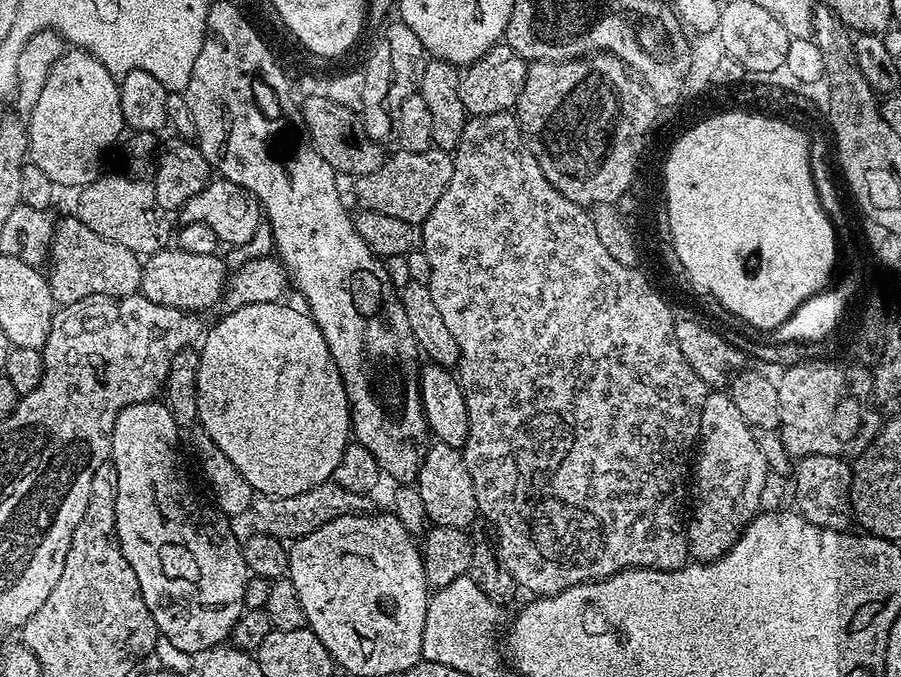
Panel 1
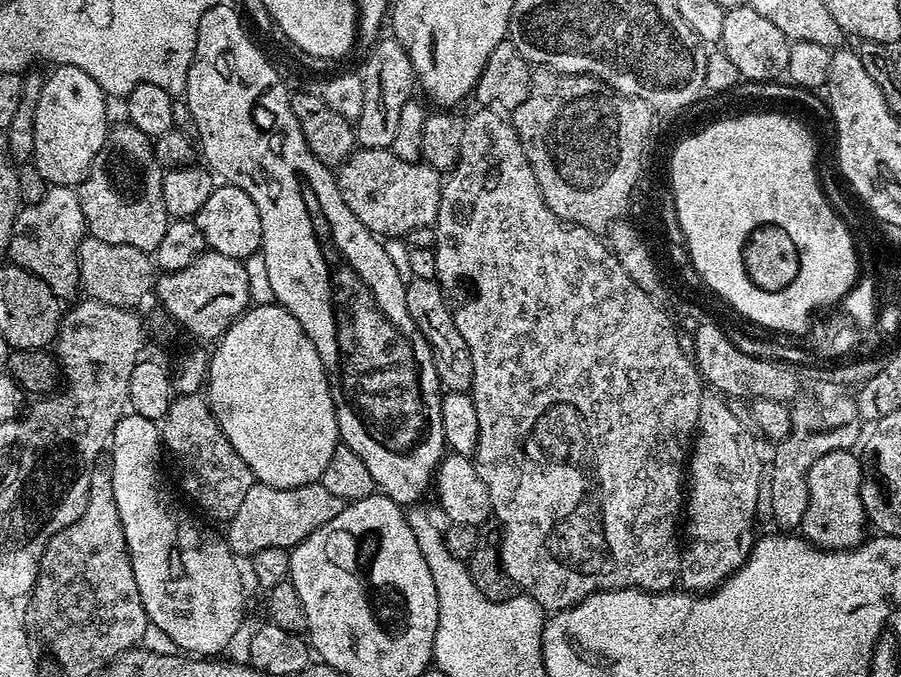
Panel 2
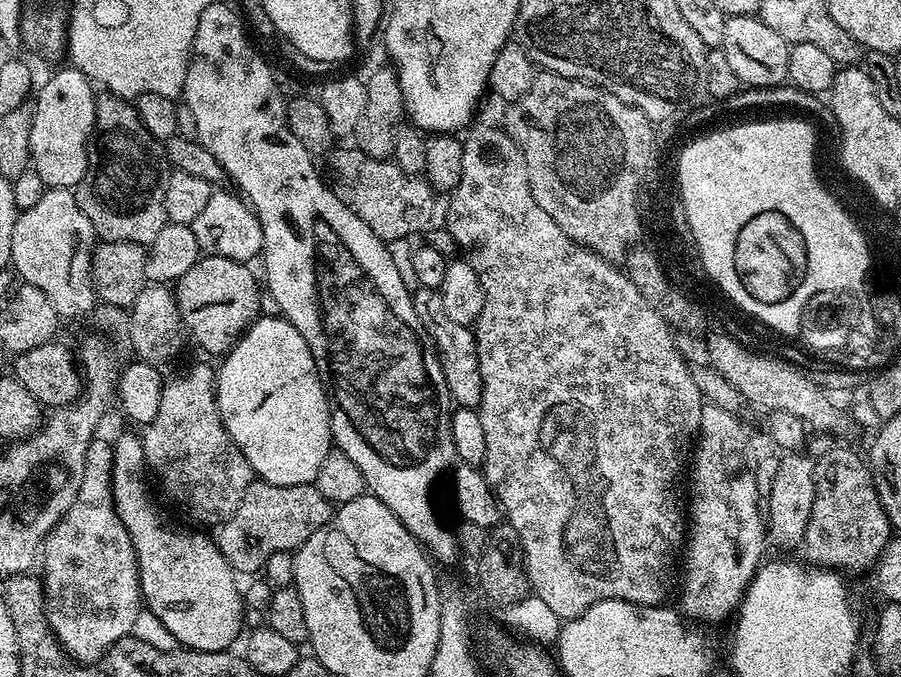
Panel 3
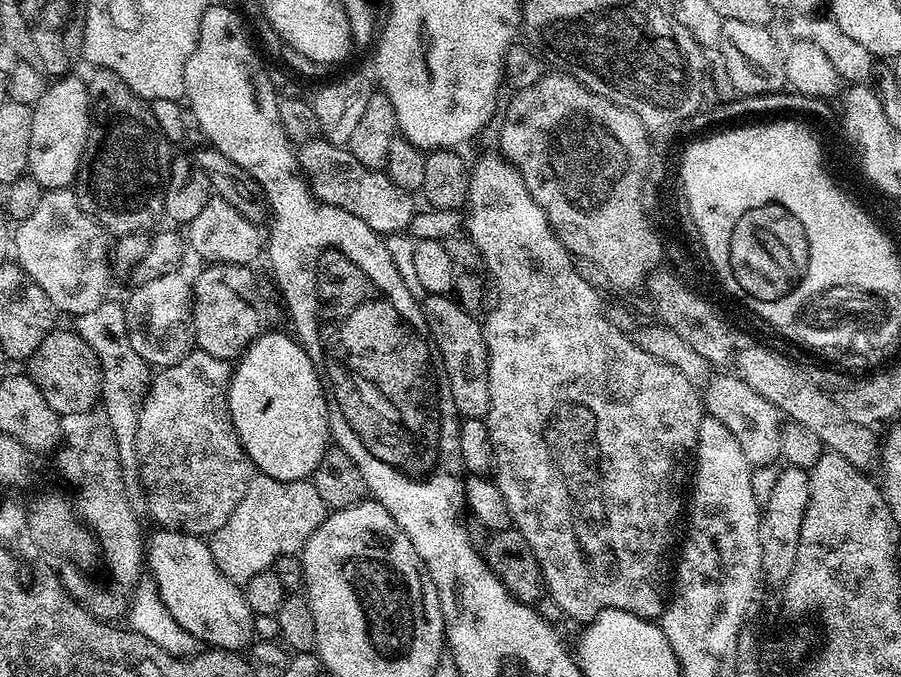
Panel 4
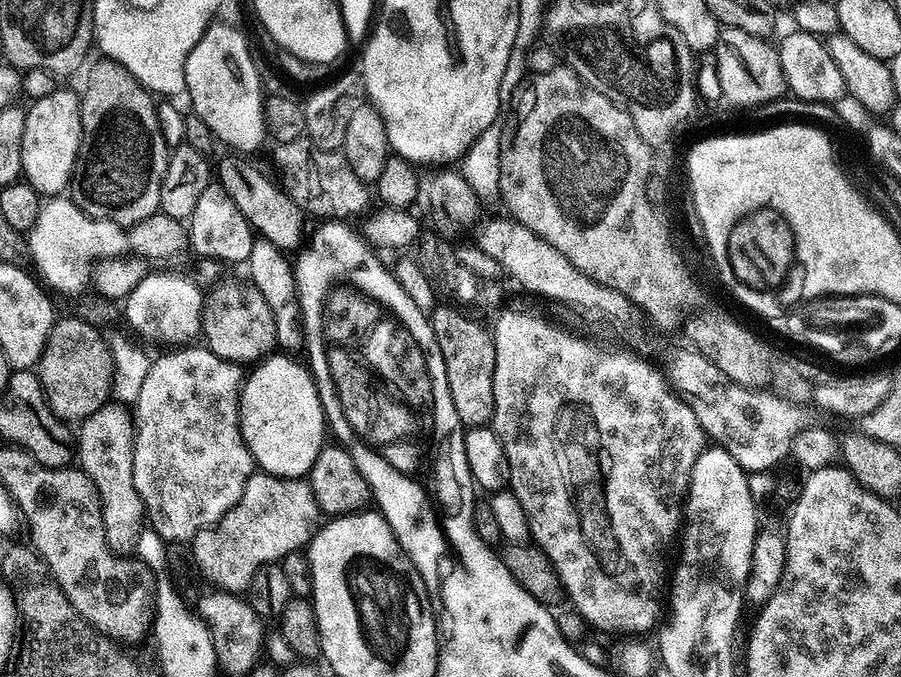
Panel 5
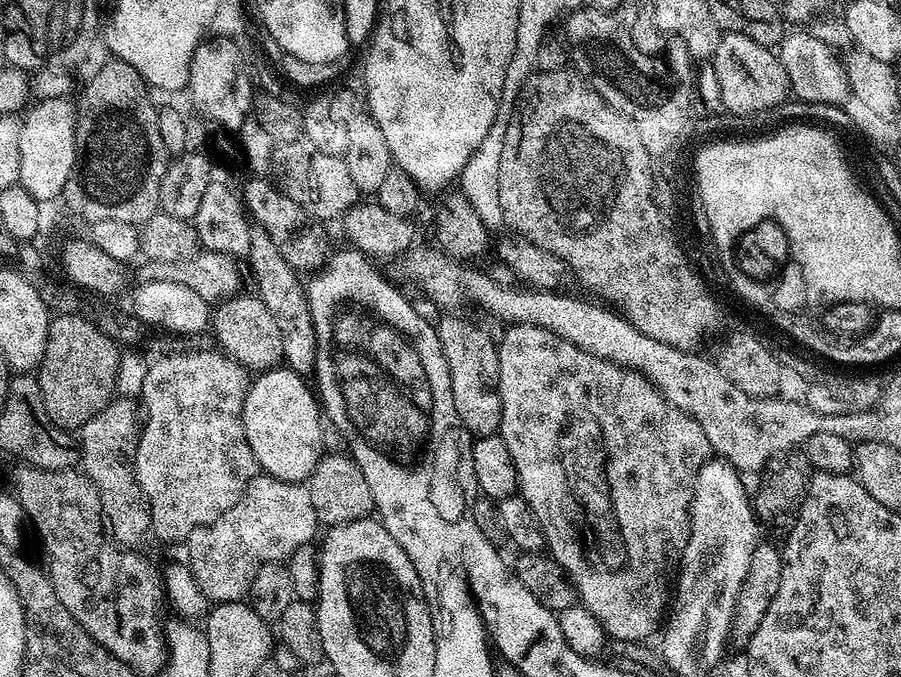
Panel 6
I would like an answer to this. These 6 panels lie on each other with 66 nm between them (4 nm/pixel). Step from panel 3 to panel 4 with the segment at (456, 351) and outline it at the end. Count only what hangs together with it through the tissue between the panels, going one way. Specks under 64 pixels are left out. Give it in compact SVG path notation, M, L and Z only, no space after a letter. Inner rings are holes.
M427 295L424 300L421 303L424 321L443 362L456 413L463 419L483 419L490 404L489 362L483 325L449 295Z

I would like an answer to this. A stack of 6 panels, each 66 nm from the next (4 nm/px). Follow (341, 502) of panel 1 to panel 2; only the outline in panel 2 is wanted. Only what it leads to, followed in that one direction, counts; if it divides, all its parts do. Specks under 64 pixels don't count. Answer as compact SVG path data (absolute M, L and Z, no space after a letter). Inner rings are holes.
M256 482L246 493L246 498L242 498L238 514L227 521L226 539L240 558L251 558L258 550L266 550L270 546L291 550L314 534L314 530L326 526L330 518L338 518L345 503L342 498L338 498L338 494L330 494L330 490L318 482L293 488L272 488L269 484Z

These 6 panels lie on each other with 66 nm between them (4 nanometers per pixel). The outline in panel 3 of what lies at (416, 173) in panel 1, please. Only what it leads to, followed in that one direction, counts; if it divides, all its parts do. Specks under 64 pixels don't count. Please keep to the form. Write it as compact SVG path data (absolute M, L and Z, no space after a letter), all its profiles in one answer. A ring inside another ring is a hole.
M355 146L338 148L327 157L327 175L332 193L350 210L354 210L354 214L358 214L358 218L362 218L362 222L366 222L366 226L370 226L380 240L404 240L415 232L423 233L433 223L434 191L427 180L406 174L391 159L370 158Z

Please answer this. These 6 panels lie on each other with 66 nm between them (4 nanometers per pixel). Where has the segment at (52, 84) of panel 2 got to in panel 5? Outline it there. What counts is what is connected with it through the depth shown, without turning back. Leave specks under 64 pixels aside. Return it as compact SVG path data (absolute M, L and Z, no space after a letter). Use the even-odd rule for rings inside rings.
M53 87L46 98L38 98L27 105L22 130L23 179L41 197L59 197L72 183L72 171L78 158L82 138L80 92Z

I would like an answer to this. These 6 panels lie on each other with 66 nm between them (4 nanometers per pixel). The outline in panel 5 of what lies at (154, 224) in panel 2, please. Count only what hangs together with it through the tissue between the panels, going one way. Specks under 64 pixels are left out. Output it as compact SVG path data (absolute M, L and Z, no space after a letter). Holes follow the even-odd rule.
M96 58L90 64L86 68L88 81L80 92L82 138L72 171L70 197L86 215L96 220L109 220L121 226L131 226L160 211L162 182L166 178L170 149L166 138L162 138L162 126L156 113L158 104L153 93L142 87L130 74L130 70L126 70L126 66L118 62Z

